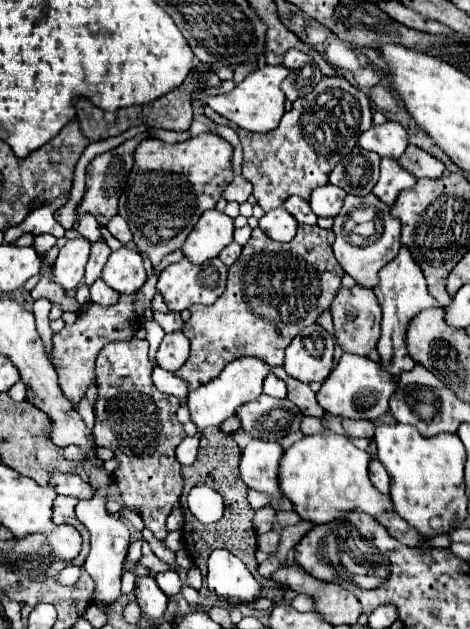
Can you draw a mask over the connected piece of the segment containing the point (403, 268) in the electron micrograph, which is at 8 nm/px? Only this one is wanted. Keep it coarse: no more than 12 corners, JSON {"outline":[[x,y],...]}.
{"outline":[[401,245],[379,271],[383,309],[377,351],[399,379],[415,361],[405,349],[409,321],[439,307]]}

